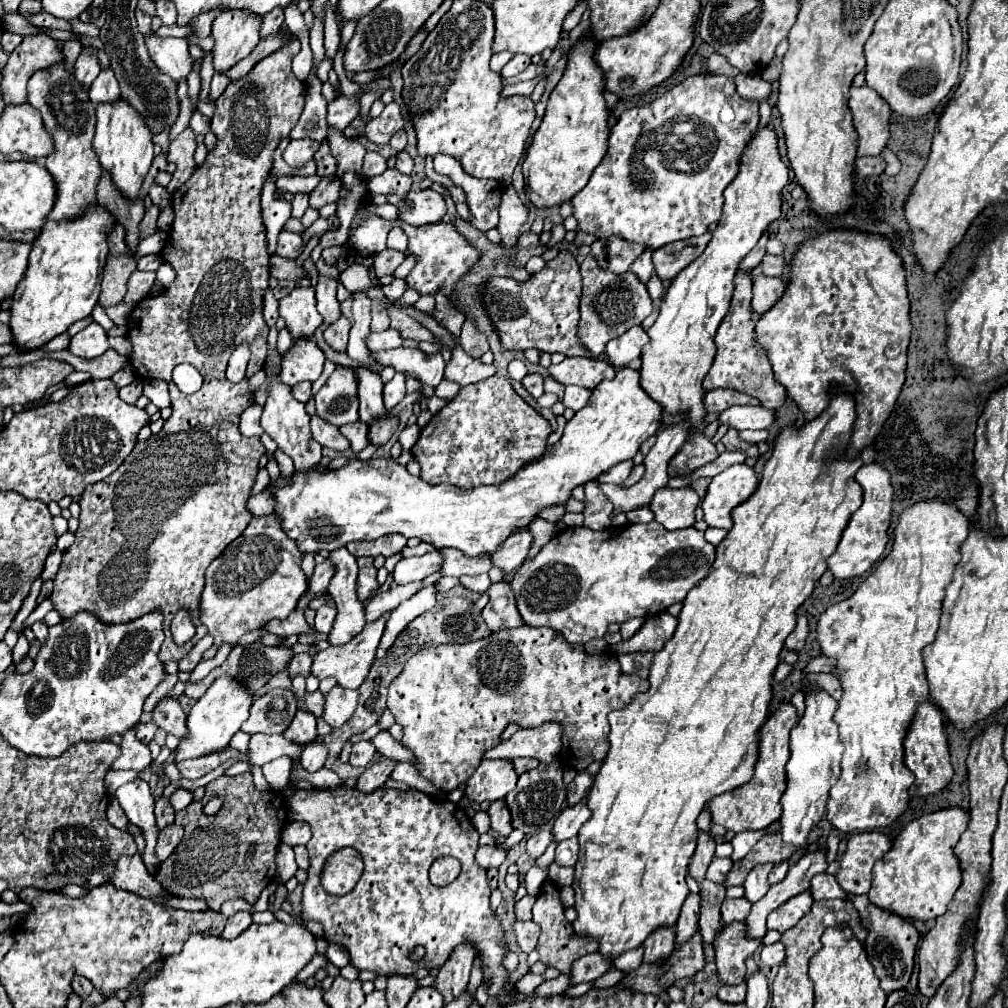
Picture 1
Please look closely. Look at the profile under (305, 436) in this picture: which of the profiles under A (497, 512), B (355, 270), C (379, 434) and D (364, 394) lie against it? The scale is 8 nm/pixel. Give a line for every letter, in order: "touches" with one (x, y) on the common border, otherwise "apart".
A: touches (306, 470)
B: apart
C: apart
D: apart

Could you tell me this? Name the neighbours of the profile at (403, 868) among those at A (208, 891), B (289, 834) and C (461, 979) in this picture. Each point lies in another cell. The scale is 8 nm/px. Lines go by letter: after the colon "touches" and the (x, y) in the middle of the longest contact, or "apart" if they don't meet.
A: touches (287, 810)
B: touches (307, 824)
C: touches (459, 945)

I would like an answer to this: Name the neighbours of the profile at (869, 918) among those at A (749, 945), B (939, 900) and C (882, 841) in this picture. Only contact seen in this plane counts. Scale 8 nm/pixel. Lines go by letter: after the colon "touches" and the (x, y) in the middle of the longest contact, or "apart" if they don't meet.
A: apart
B: touches (883, 908)
C: touches (857, 894)

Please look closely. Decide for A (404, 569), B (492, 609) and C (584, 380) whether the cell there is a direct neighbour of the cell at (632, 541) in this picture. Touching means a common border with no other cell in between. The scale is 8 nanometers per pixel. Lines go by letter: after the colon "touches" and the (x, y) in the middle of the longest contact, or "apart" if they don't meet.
A: apart
B: touches (516, 604)
C: apart

